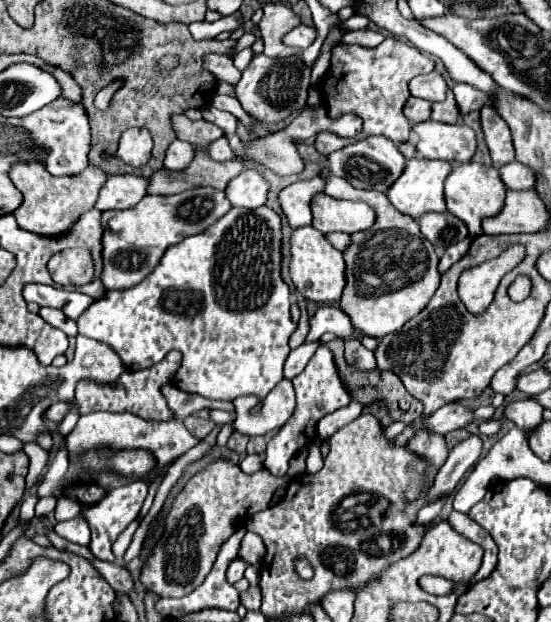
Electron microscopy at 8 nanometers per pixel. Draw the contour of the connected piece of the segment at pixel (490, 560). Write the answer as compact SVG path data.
M453 510L453 512L449 514L447 522L449 522L449 526L451 526L453 530L457 530L457 532L463 534L463 536L467 536L471 542L477 542L477 544L485 550L485 568L481 568L471 582L477 582L477 580L489 576L491 570L493 570L495 564L497 564L497 544L493 542L493 538L491 538L477 522L473 522L467 514L461 514L461 512L455 512L455 510Z

